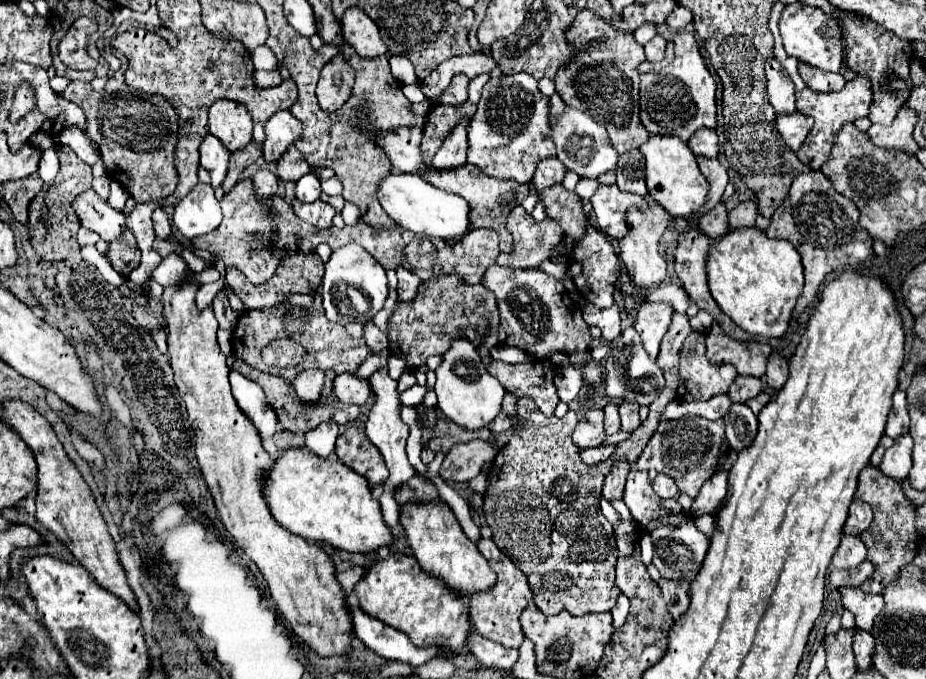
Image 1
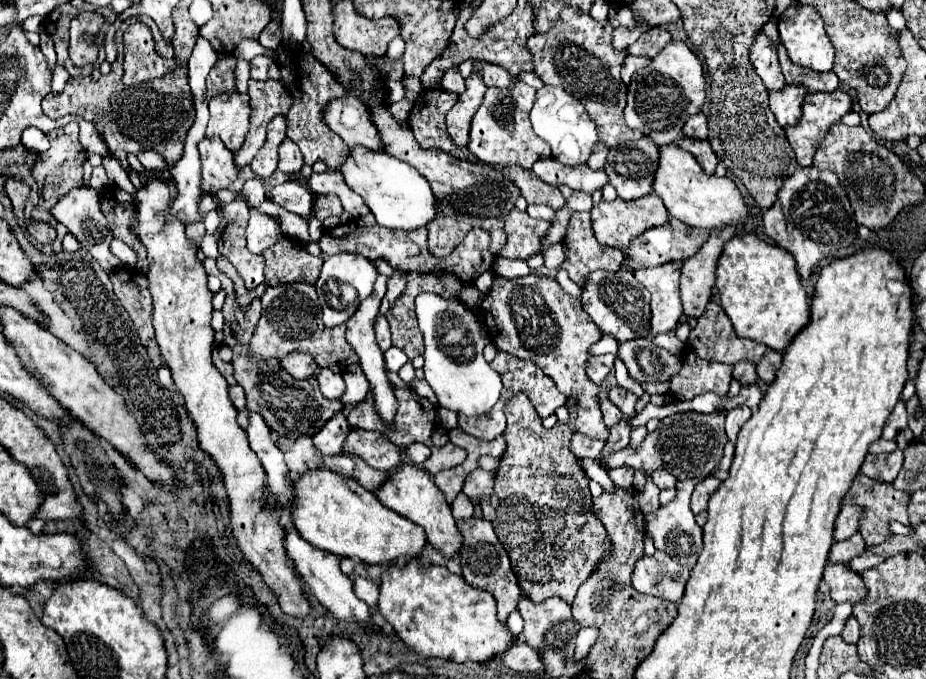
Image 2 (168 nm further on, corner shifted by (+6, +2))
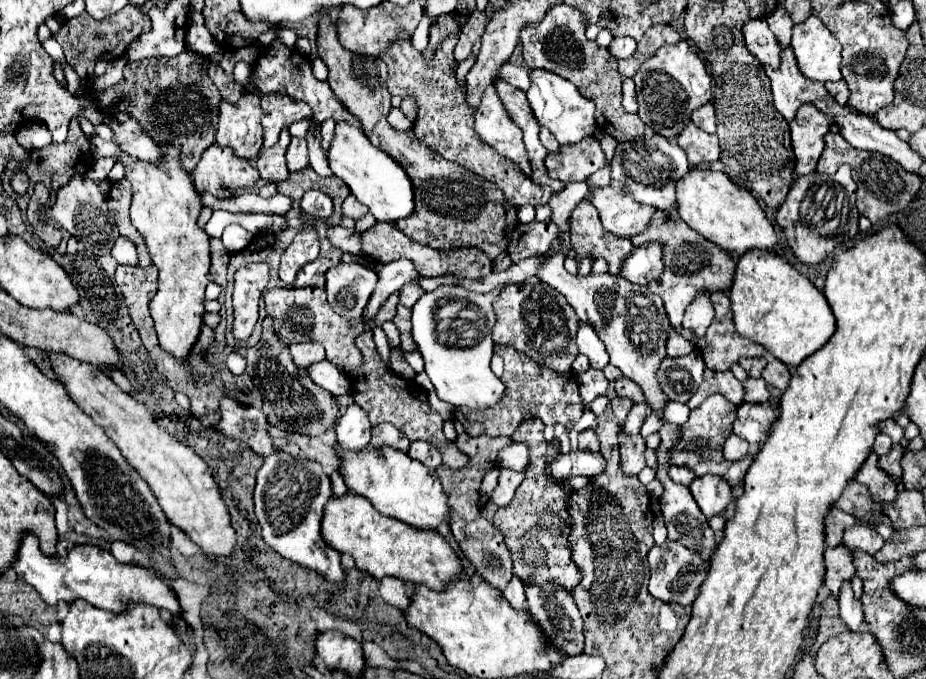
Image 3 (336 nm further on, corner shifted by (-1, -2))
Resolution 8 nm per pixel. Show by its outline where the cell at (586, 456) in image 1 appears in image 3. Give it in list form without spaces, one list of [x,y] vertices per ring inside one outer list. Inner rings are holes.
[[[583,430],[579,434],[579,448],[581,450],[591,450],[591,452],[599,450],[599,440],[597,440],[597,436],[595,436],[593,430]]]

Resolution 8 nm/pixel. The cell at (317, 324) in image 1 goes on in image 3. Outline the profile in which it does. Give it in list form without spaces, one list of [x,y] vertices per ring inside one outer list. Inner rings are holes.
[[[271,288],[265,294],[265,308],[273,318],[275,336],[283,344],[291,346],[299,342],[319,342],[327,352],[327,360],[333,362],[343,374],[351,374],[361,366],[363,354],[355,346],[355,338],[365,330],[363,322],[359,318],[347,320],[331,312],[323,288]]]

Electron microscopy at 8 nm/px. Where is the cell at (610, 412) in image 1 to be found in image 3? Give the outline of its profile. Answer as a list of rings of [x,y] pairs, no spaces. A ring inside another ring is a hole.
[[[619,396],[611,400],[611,412],[613,412],[613,416],[617,418],[617,422],[619,422],[619,424],[623,424],[623,420],[627,418],[627,414],[629,414],[631,406],[633,406],[633,402],[631,402],[631,400],[625,400],[625,398],[619,398]]]

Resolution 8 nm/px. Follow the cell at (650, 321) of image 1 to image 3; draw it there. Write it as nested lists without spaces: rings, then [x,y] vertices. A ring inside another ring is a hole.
[[[675,208],[657,212],[651,228],[647,228],[647,232],[643,232],[643,236],[635,236],[635,240],[631,240],[631,242],[633,242],[633,246],[637,246],[637,244],[645,244],[645,240],[659,240],[659,242],[667,244],[665,270],[657,280],[649,282],[649,288],[651,288],[651,292],[655,292],[663,298],[665,312],[671,320],[671,326],[675,326],[675,328],[681,326],[683,312],[685,312],[687,304],[691,304],[691,300],[695,298],[697,292],[703,292],[703,290],[715,292],[715,290],[729,288],[729,284],[733,280],[733,272],[735,272],[733,260],[719,246],[711,244],[709,240],[699,236],[693,228],[689,228],[683,220],[679,220],[679,214],[675,212]]]

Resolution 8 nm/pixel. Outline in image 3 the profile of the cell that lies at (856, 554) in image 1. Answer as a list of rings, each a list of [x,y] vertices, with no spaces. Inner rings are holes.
[[[859,524],[851,530],[847,530],[843,536],[843,546],[849,552],[863,550],[867,554],[875,554],[883,544],[885,544],[885,540],[881,538],[881,534],[873,526],[867,526],[867,524]]]

